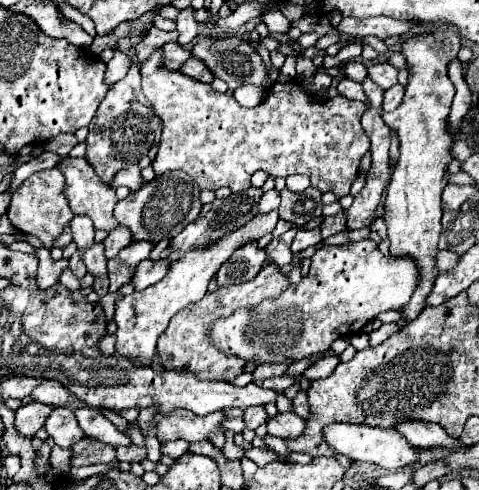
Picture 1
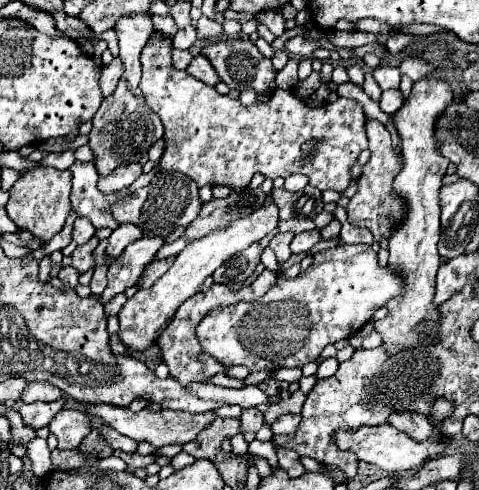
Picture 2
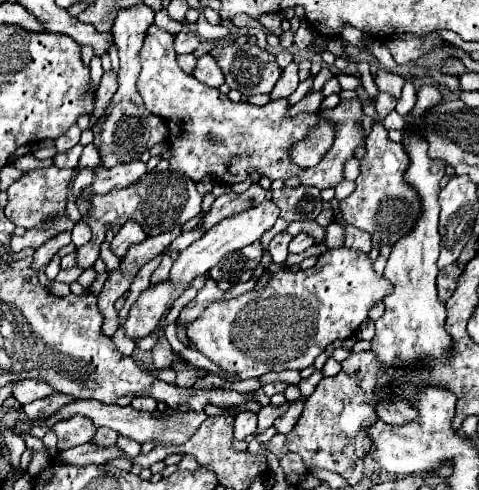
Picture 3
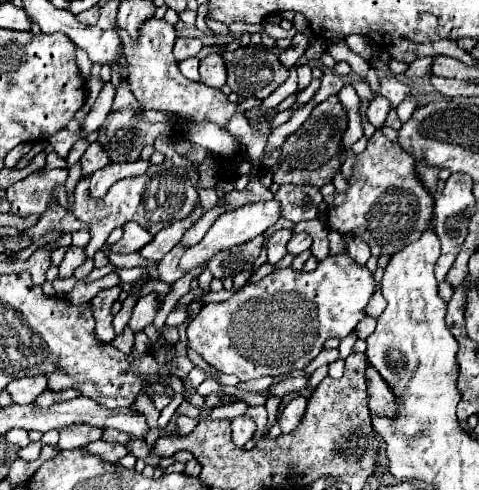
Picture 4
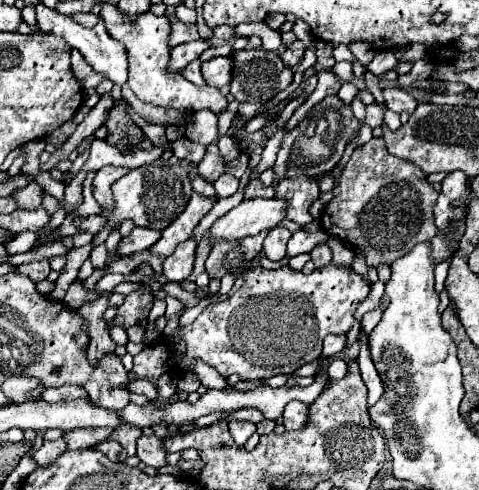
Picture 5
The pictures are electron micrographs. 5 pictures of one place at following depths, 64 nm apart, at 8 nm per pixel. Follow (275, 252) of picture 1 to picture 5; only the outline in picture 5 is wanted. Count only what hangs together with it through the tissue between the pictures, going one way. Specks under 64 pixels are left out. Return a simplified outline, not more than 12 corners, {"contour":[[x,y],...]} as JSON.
{"contour":[[276,226],[264,240],[266,258],[272,262],[286,256],[286,242],[292,234]]}

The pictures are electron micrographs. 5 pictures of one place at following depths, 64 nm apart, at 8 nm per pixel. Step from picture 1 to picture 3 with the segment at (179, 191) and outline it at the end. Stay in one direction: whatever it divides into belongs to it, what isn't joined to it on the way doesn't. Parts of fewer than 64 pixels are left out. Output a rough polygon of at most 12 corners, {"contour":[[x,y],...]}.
{"contour":[[152,172],[142,184],[92,198],[92,240],[76,266],[94,266],[106,226],[134,220],[148,236],[200,214],[196,182]]}

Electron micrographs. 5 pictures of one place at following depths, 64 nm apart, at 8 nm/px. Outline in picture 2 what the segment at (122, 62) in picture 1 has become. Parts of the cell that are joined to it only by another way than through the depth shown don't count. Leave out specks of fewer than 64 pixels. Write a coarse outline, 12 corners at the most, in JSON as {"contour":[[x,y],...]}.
{"contour":[[116,56],[108,66],[102,68],[100,88],[102,94],[112,94],[124,64]]}

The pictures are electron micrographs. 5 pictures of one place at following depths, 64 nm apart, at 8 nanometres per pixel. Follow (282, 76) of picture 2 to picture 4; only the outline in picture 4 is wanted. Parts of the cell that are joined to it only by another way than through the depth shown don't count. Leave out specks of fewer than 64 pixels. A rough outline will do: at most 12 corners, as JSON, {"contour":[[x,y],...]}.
{"contour":[[296,68],[290,76],[262,102],[274,108],[298,90]]}

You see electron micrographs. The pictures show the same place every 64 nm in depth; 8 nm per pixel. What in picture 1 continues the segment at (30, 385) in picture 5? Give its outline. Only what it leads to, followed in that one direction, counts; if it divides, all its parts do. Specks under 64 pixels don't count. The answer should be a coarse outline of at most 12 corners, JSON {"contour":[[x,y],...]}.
{"contour":[[44,380],[32,394],[50,406],[76,400],[58,380]]}

